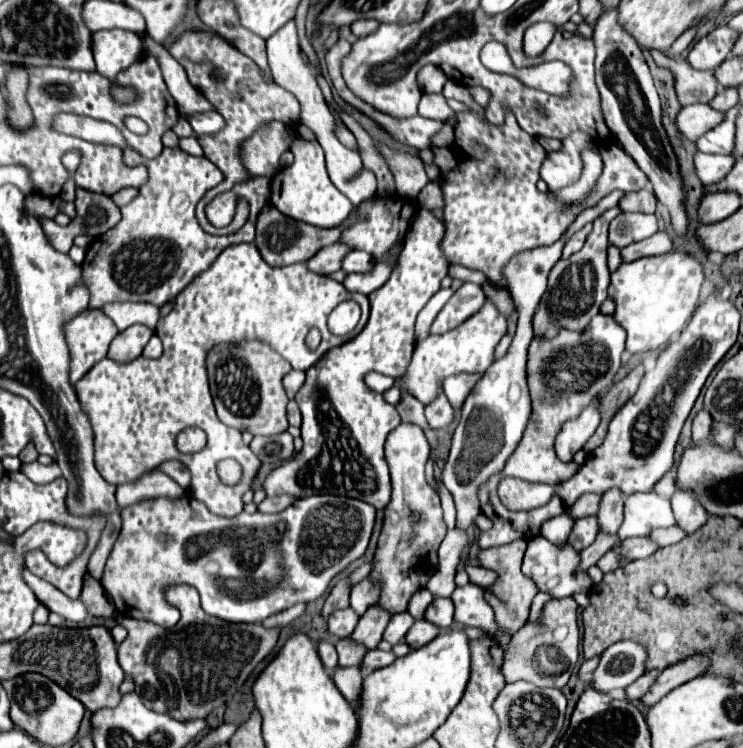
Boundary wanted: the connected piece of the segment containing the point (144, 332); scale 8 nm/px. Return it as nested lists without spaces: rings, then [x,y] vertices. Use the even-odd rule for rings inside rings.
[[[132,325],[114,337],[106,357],[116,363],[128,363],[128,361],[142,355],[142,351],[152,335],[154,335],[154,331],[150,331],[148,327]]]

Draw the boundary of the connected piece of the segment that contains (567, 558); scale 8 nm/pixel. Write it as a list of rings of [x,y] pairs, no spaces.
[[[536,535],[528,541],[522,571],[524,571],[524,575],[528,575],[536,581],[540,591],[550,593],[552,597],[568,597],[574,593],[588,591],[592,587],[592,579],[588,577],[586,571],[578,569],[578,565],[580,565],[580,551],[576,551],[570,543],[564,543],[562,547],[558,547],[558,545],[550,543],[546,537]]]

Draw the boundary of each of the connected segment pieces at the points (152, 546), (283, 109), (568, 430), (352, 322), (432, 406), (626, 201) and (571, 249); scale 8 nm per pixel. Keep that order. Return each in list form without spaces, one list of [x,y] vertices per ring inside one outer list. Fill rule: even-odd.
[[[188,491],[178,497],[158,497],[134,503],[122,509],[122,529],[114,549],[104,567],[104,589],[118,613],[132,619],[142,619],[170,629],[178,623],[180,611],[172,607],[164,591],[170,585],[192,585],[200,593],[202,609],[208,615],[232,623],[262,623],[272,613],[280,613],[296,603],[310,603],[322,597],[332,581],[354,559],[362,557],[374,527],[376,509],[360,499],[346,499],[340,495],[312,495],[298,499],[282,513],[240,515],[226,519],[208,511],[204,503]],[[190,541],[196,541],[194,555]]]
[[[184,31],[174,43],[170,43],[168,51],[186,69],[192,85],[200,93],[204,93],[208,97],[208,101],[218,109],[218,113],[226,119],[226,127],[220,133],[200,137],[204,155],[226,175],[226,179],[220,185],[216,185],[214,189],[210,189],[208,193],[204,193],[204,197],[196,205],[196,219],[198,219],[200,227],[210,235],[236,233],[246,223],[246,217],[242,213],[236,213],[236,217],[232,219],[232,223],[228,227],[218,229],[206,219],[204,207],[218,193],[230,191],[238,181],[244,181],[248,177],[248,171],[240,165],[240,157],[238,157],[240,141],[248,139],[260,125],[264,125],[272,119],[284,121],[290,127],[298,125],[300,123],[300,103],[296,101],[296,97],[290,91],[282,89],[280,85],[264,83],[260,77],[260,71],[256,69],[256,63],[252,63],[246,55],[242,55],[238,49],[234,49],[222,37],[218,37],[210,31]]]
[[[600,395],[596,399],[592,399],[592,403],[588,405],[588,409],[584,409],[584,413],[580,413],[580,417],[568,421],[560,435],[556,437],[556,455],[560,461],[568,463],[572,461],[574,453],[580,451],[584,447],[584,443],[592,437],[592,433],[596,431],[598,423],[600,423],[600,415],[596,413],[596,401],[600,399]]]
[[[342,301],[328,317],[328,328],[336,335],[344,335],[352,331],[361,316],[360,306],[356,301]]]
[[[440,391],[436,395],[436,399],[424,407],[424,413],[426,413],[430,427],[434,427],[434,429],[446,427],[452,421],[452,407],[450,407],[444,391]]]
[[[642,189],[642,191],[634,191],[634,193],[626,193],[620,203],[618,203],[622,213],[654,213],[656,211],[656,197],[652,191]]]
[[[592,223],[584,225],[584,227],[582,227],[580,231],[576,231],[572,237],[568,237],[568,241],[566,241],[564,249],[562,249],[562,259],[568,259],[572,253],[580,251],[582,245],[584,245],[584,241],[586,241],[586,235],[588,235],[590,231],[592,231]]]

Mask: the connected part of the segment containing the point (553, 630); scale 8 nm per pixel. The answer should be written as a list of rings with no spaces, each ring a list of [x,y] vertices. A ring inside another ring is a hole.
[[[552,599],[544,605],[542,609],[542,617],[540,621],[534,625],[532,621],[526,621],[514,635],[512,641],[504,653],[504,663],[500,667],[500,673],[504,675],[506,683],[514,683],[514,681],[528,681],[534,683],[536,687],[554,687],[554,689],[562,689],[568,679],[572,677],[574,669],[576,669],[576,661],[578,661],[578,653],[580,653],[580,633],[578,633],[578,623],[576,623],[576,611],[578,605],[574,599]],[[544,649],[558,649],[558,655],[562,657],[550,657],[550,659],[542,659],[540,653],[544,653]]]

